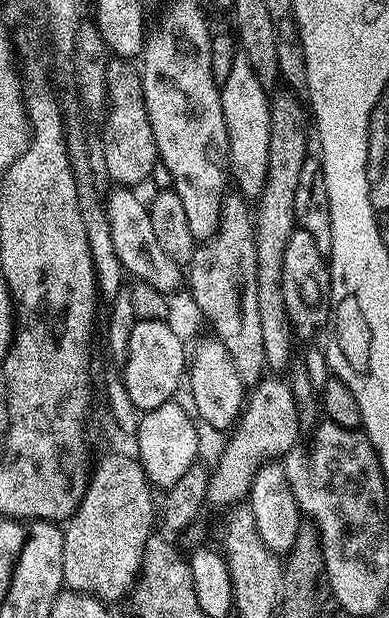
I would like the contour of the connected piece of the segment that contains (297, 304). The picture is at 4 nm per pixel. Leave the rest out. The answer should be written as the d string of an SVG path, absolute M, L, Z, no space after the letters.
M295 230L284 250L282 293L286 299L286 313L295 337L314 336L330 322L330 269L327 257L320 254L312 234Z

